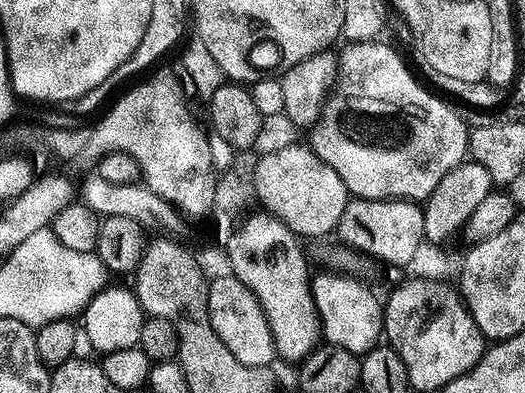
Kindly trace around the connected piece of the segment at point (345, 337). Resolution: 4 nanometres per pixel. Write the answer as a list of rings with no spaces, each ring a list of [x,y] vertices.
[[[322,273],[313,276],[310,288],[314,294],[314,304],[318,319],[322,322],[322,335],[332,347],[348,349],[356,356],[363,356],[373,347],[379,346],[384,335],[382,312],[384,303],[374,296],[370,287],[365,287],[358,278],[344,273]]]

